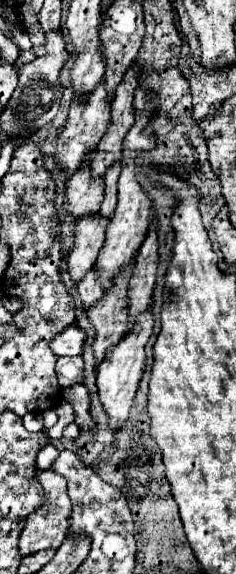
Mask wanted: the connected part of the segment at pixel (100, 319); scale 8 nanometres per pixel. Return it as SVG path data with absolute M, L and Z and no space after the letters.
M132 266L122 272L110 290L88 310L88 320L96 330L92 352L96 366L106 358L108 348L116 346L126 334L126 286L130 280Z

